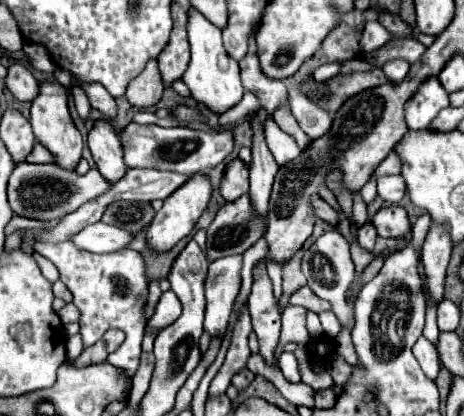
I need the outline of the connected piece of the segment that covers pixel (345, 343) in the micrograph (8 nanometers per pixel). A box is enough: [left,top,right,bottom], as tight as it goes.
[336,330,360,366]

